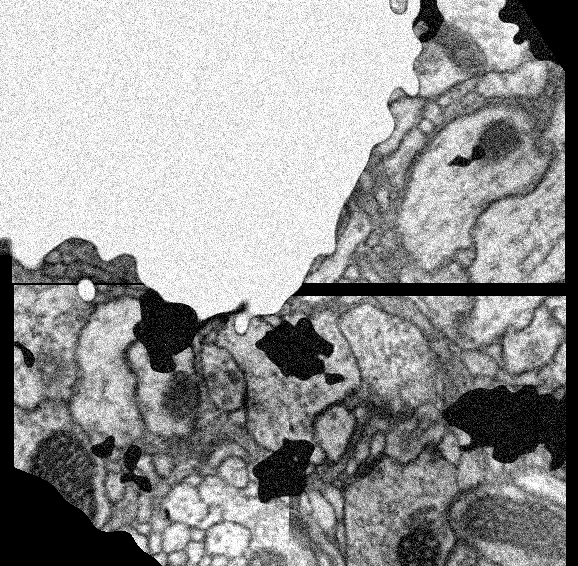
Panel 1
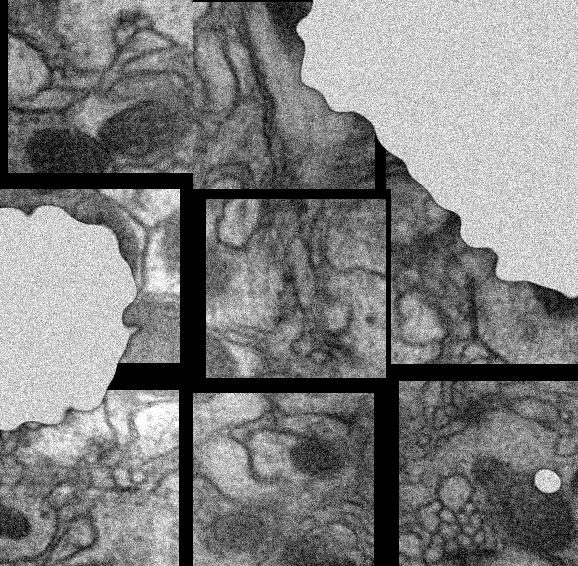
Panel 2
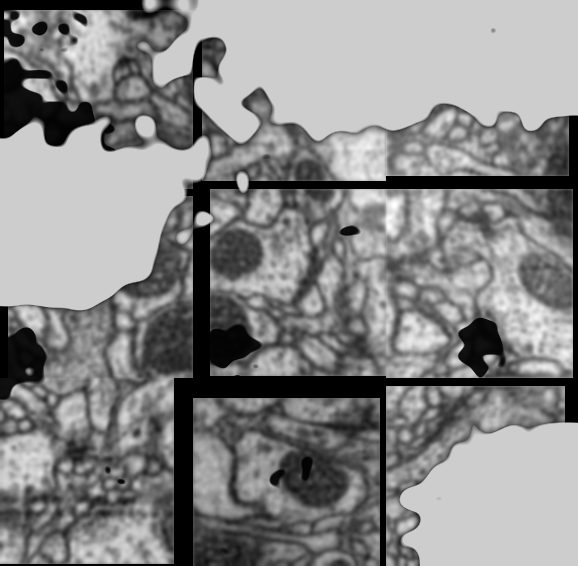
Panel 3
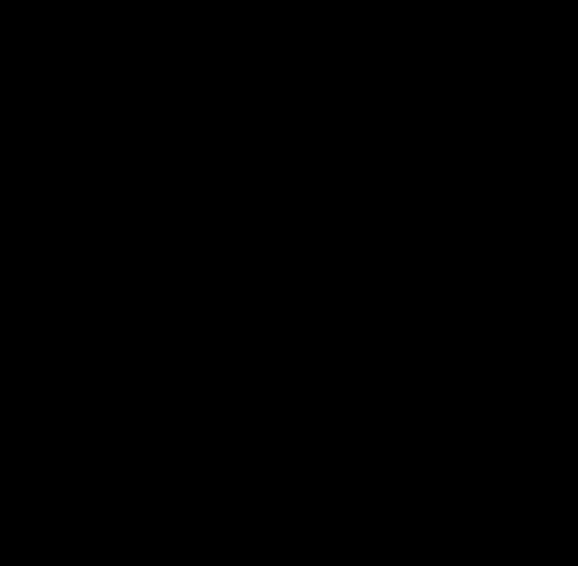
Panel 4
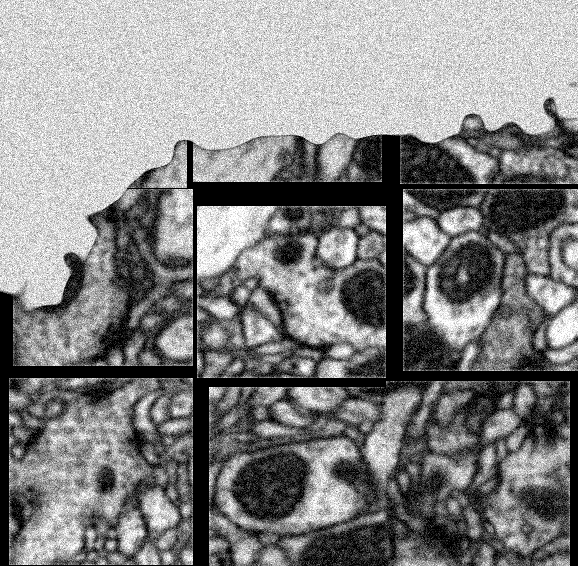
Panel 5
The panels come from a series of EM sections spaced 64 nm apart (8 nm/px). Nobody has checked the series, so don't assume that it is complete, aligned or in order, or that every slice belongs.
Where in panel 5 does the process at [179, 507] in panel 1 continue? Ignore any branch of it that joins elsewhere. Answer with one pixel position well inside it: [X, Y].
[159, 515]

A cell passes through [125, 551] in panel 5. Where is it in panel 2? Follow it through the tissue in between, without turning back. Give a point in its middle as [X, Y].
[454, 493]

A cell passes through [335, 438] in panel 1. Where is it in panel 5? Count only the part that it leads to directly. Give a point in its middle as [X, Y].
[188, 338]

